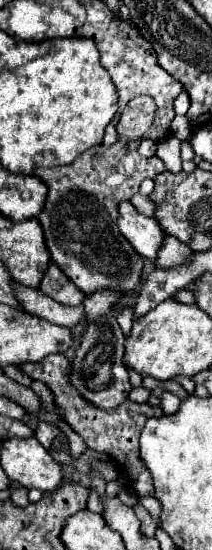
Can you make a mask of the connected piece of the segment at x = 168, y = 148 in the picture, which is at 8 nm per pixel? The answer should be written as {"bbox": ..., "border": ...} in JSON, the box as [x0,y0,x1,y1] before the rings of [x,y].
{"bbox":[157,137,181,173],"border":[[[167,137],[163,141],[157,143],[157,155],[163,157],[163,163],[167,165],[167,169],[171,173],[179,173],[181,171],[181,141],[177,137]]]}

